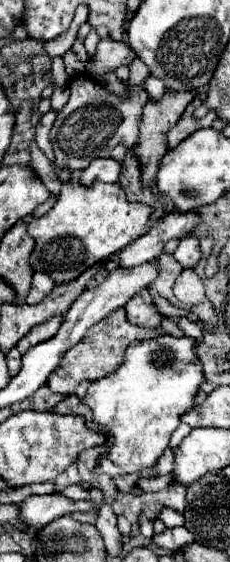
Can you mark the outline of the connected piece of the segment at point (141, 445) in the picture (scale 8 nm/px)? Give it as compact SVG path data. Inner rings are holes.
M159 335L159 337L143 339L139 343L133 343L133 349L127 349L125 361L117 371L89 385L87 395L81 399L81 403L93 411L93 421L107 427L109 433L113 435L113 447L109 449L107 457L99 459L97 471L107 473L109 477L139 473L151 467L163 455L163 451L169 445L171 433L179 427L183 413L193 409L195 395L199 393L201 383L207 381L201 369L203 363L199 363L193 349L195 349L195 341L189 337L177 339L173 335Z

